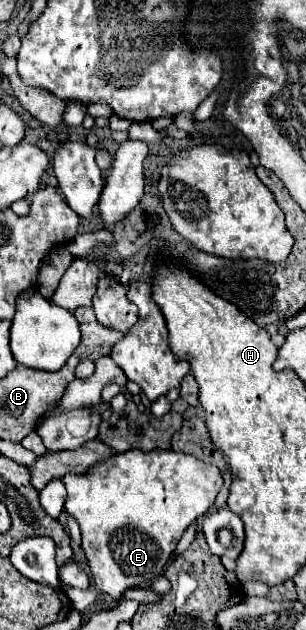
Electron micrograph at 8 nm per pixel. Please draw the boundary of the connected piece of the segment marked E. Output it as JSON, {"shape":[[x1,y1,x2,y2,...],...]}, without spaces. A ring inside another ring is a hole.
{"shape":[[130,449,128,453,116,453,92,465,82,475,68,473,62,481,68,489,64,505,66,513,72,515,80,525,82,549,90,563,90,571,94,575,94,585,87,590,69,587,65,589,72,607,79,611,84,611,87,605,97,600,98,593,106,593,110,597,122,597,126,589,148,587,152,579,160,577,166,565,170,563,176,543,186,531,186,527,210,511,222,487,222,475,218,467,204,463,192,455,176,451,160,451,160,449,148,453,140,449]]}

